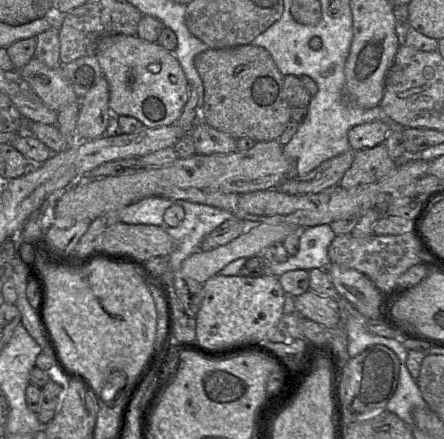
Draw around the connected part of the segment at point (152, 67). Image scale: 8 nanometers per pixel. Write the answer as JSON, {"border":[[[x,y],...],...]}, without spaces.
{"border":[[[118,34],[102,38],[95,56],[109,85],[112,115],[134,117],[147,128],[176,123],[188,99],[189,82],[173,52],[136,35]]]}

